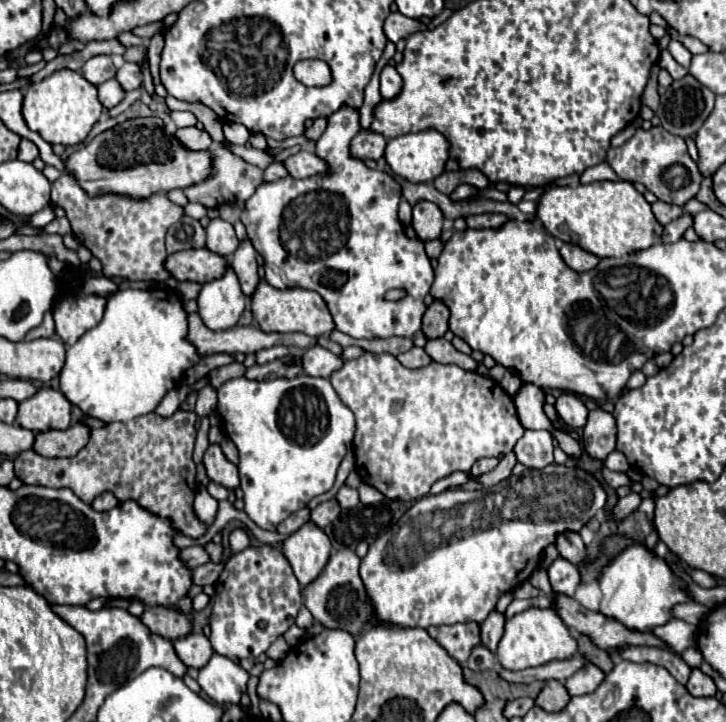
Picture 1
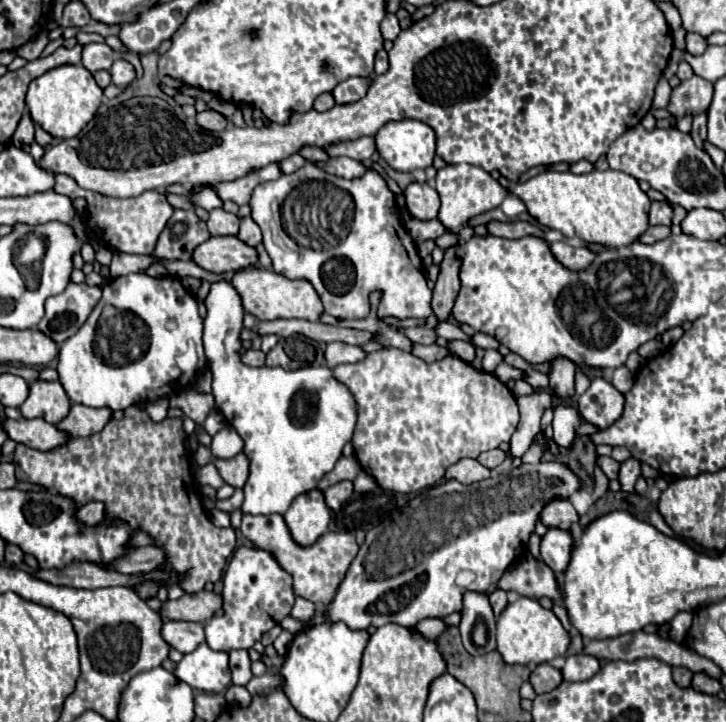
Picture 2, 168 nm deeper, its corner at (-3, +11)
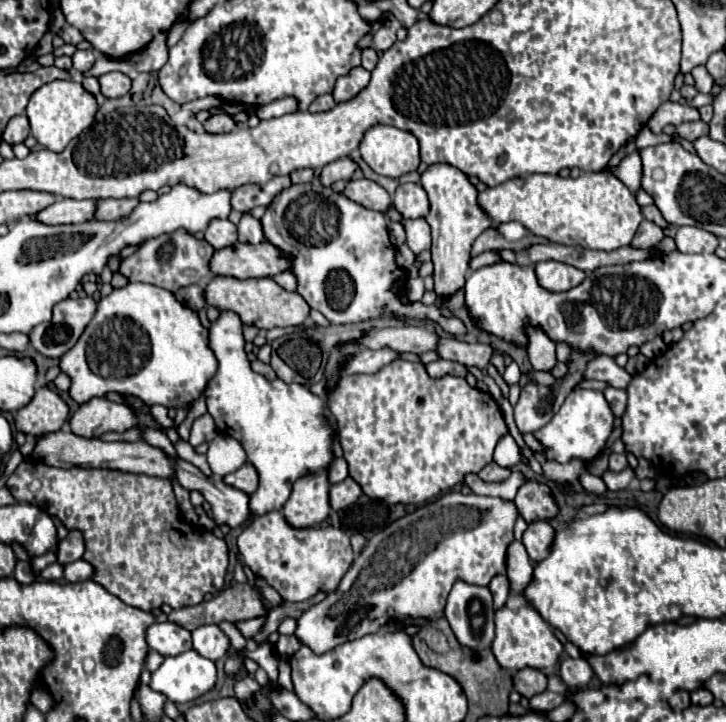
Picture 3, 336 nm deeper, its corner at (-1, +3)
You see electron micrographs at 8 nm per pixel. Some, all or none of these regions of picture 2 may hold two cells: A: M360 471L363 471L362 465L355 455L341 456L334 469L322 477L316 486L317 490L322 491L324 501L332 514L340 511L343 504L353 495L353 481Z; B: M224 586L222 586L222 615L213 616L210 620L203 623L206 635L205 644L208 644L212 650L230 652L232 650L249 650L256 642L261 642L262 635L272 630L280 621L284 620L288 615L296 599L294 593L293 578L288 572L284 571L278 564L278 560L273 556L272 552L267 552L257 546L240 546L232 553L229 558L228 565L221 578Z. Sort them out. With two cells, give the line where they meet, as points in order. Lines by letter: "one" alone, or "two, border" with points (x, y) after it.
A: two, border (352, 481), (347, 479), (337, 481), (322, 492)
B: one

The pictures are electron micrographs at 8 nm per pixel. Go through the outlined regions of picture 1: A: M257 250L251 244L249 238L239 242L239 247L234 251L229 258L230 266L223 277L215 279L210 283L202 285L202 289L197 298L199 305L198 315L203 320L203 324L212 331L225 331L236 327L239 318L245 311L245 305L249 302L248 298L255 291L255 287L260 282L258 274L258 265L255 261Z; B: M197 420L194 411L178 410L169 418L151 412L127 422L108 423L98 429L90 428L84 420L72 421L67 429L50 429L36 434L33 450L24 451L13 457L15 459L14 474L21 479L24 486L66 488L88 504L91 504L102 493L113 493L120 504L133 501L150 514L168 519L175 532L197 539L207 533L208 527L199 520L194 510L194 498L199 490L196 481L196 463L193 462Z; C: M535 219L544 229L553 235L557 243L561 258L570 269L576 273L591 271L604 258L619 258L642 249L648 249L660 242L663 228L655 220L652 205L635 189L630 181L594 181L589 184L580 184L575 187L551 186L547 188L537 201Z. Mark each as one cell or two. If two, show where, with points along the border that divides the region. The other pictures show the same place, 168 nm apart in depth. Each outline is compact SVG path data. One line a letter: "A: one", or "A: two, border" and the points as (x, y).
A: two, border (231, 266), (242, 293), (247, 298)
B: two, border (92, 429), (86, 444), (72, 456), (47, 457), (33, 450)
C: two, border (559, 243), (570, 242), (576, 244), (599, 259)

